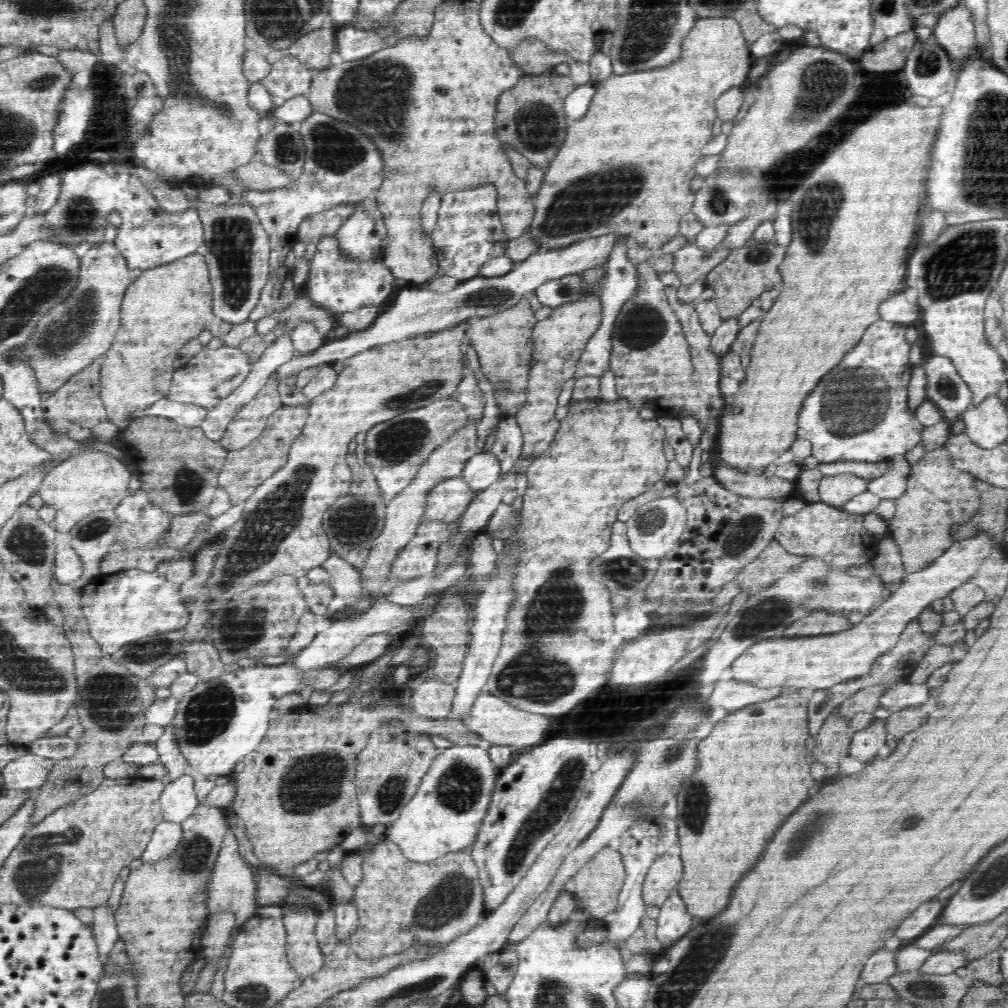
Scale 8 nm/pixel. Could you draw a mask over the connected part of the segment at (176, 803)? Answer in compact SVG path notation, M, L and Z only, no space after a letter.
M180 776L174 782L166 782L159 798L163 820L178 823L184 822L200 804L194 794L195 782L191 776Z

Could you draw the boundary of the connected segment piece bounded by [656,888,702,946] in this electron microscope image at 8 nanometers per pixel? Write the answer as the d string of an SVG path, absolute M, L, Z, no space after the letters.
M677 888L672 890L669 896L670 898L660 906L660 916L656 918L658 941L666 946L671 946L683 938L688 930L698 926L698 922L702 922L702 918L688 913L686 904L682 901Z

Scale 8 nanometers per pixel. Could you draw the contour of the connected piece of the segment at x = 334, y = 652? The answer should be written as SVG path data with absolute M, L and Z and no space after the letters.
M428 596L428 598L424 599L424 602L418 606L418 614L416 614L412 606L410 606L410 608L404 608L404 606L400 608L398 604L376 602L368 612L364 612L364 614L360 614L360 616L356 616L356 618L350 618L350 620L342 620L342 622L338 620L338 622L334 622L326 632L320 632L308 648L302 648L302 652L294 658L292 665L296 666L296 668L300 668L300 670L308 670L308 668L318 668L318 670L322 670L321 668L330 667L332 662L336 662L336 660L348 656L348 654L352 652L352 648L356 648L360 642L364 642L370 634L388 632L388 630L392 630L392 628L398 628L398 626L406 624L406 622L412 620L412 618L420 618L420 616L424 616L424 614L428 614L428 612L432 610L432 604L434 604L434 596Z

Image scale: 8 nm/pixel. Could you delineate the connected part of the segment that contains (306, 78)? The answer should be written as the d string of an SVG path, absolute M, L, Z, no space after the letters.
M286 54L284 59L271 66L271 71L262 84L270 94L290 100L294 96L308 96L312 84L312 70L301 64L294 56Z

